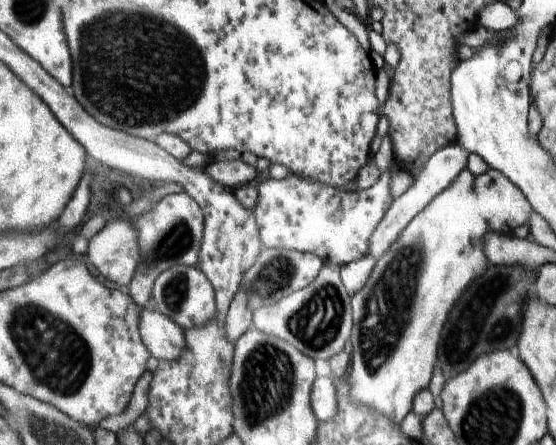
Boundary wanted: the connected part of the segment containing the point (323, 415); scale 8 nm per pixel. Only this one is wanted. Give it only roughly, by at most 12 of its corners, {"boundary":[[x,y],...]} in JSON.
{"boundary":[[316,376],[311,407],[319,423],[336,412],[334,377]]}

